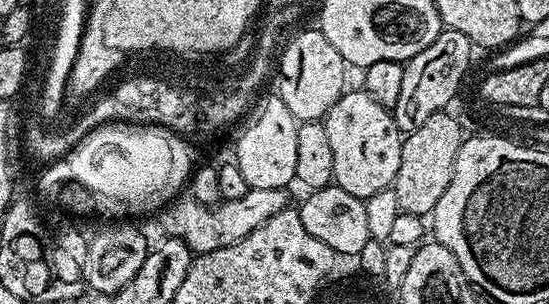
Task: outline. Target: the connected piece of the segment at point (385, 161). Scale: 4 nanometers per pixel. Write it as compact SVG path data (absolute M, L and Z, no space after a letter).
M343 92L341 99L327 111L324 124L332 146L333 184L348 191L348 195L365 199L393 186L396 171L400 171L404 134L396 127L393 112L376 103L371 93L350 92Z

